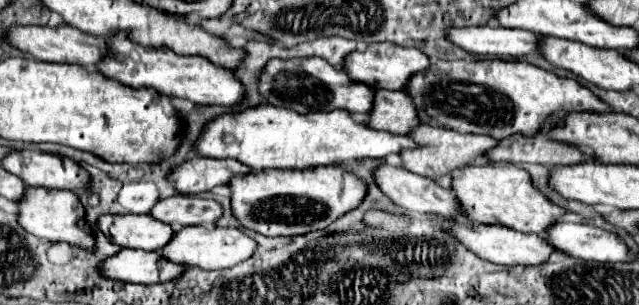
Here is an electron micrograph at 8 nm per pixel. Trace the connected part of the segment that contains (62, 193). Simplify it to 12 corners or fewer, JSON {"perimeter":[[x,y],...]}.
{"perimeter":[[28,187],[20,225],[92,251],[96,235],[74,191]]}

